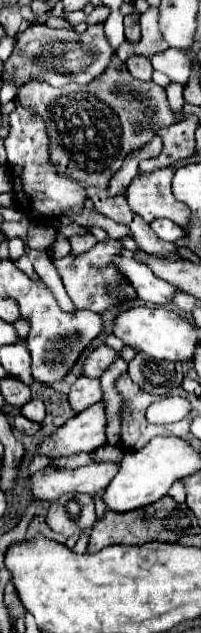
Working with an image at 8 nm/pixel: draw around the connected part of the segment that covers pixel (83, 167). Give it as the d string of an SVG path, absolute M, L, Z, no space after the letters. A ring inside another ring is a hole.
M112 56L108 68L86 86L68 84L64 88L52 88L44 82L28 82L18 90L16 96L22 108L32 110L32 114L44 120L50 144L50 164L58 170L58 174L84 184L88 198L94 202L94 208L102 212L106 218L112 218L114 222L128 226L132 238L144 252L168 260L184 260L178 254L176 244L156 238L148 222L142 222L142 218L134 218L134 214L130 214L126 198L122 198L122 194L114 198L108 196L108 182L112 174L122 166L124 156L150 142L156 136L158 128L168 128L176 122L176 114L170 108L162 86L154 82L134 80L126 70L126 64L118 56ZM128 84L130 88L136 88L146 96L150 94L150 116L144 114L144 104L130 96L130 92L112 92L114 86Z

